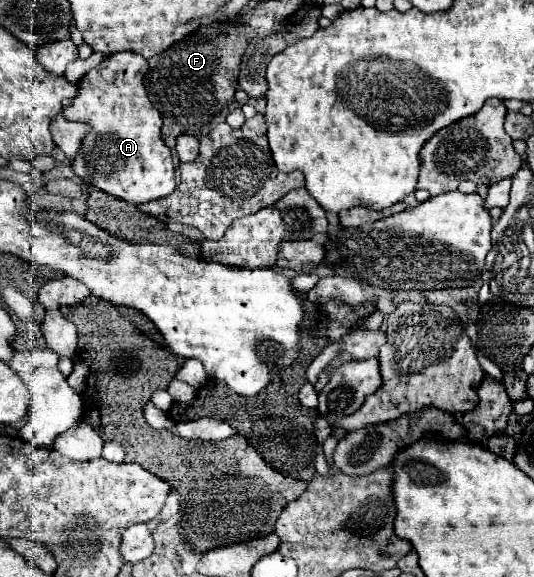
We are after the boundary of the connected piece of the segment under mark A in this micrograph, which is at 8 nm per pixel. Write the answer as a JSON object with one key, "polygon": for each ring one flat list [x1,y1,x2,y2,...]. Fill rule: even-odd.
{"polygon":[[135,53,109,55,79,81,77,97,67,109,63,109,63,115,69,121,85,121,91,125,91,133,87,135,83,147,73,159,73,171,85,183,133,205,155,201,175,191,175,175,173,175,175,171,171,163,171,151,161,139,161,115,147,97,143,85,145,73,147,73,147,61,141,55]]}

